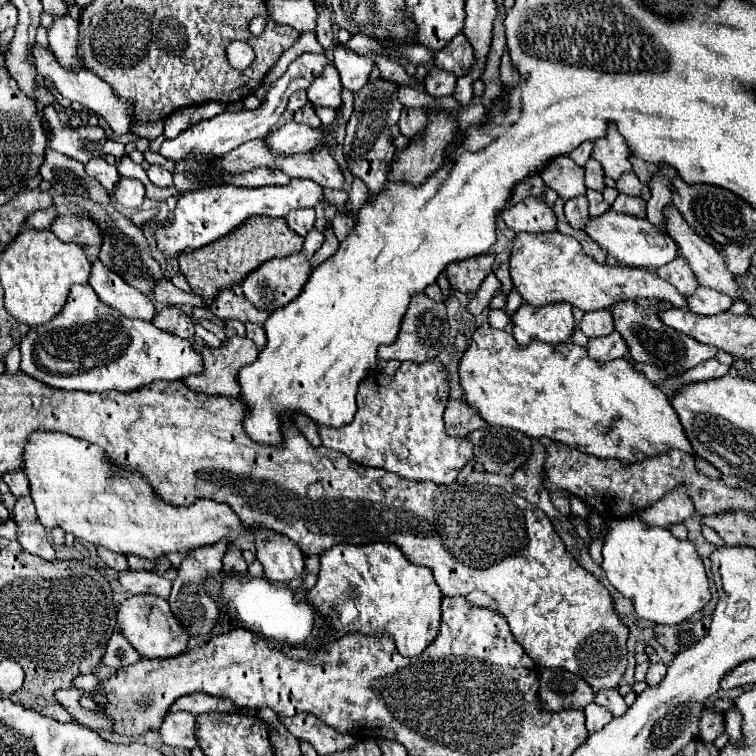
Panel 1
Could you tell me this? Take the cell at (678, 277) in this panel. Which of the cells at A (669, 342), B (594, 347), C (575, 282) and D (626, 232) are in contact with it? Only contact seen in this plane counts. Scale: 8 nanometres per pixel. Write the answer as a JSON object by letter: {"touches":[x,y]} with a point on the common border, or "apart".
{"A":"apart","B":"apart","C":{"touches":[670,283]},"D":{"touches":[668,262]}}

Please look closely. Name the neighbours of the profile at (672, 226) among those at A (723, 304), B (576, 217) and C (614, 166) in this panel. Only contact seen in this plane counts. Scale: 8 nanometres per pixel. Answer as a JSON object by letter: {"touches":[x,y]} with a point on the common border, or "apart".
{"A":{"touches":[718,291]},"B":"apart","C":"apart"}

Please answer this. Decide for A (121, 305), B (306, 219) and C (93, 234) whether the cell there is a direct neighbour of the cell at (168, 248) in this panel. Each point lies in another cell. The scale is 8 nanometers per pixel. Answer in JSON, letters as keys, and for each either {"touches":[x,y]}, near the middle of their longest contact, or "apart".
{"A":"apart","B":{"touches":[297,208]},"C":"apart"}

